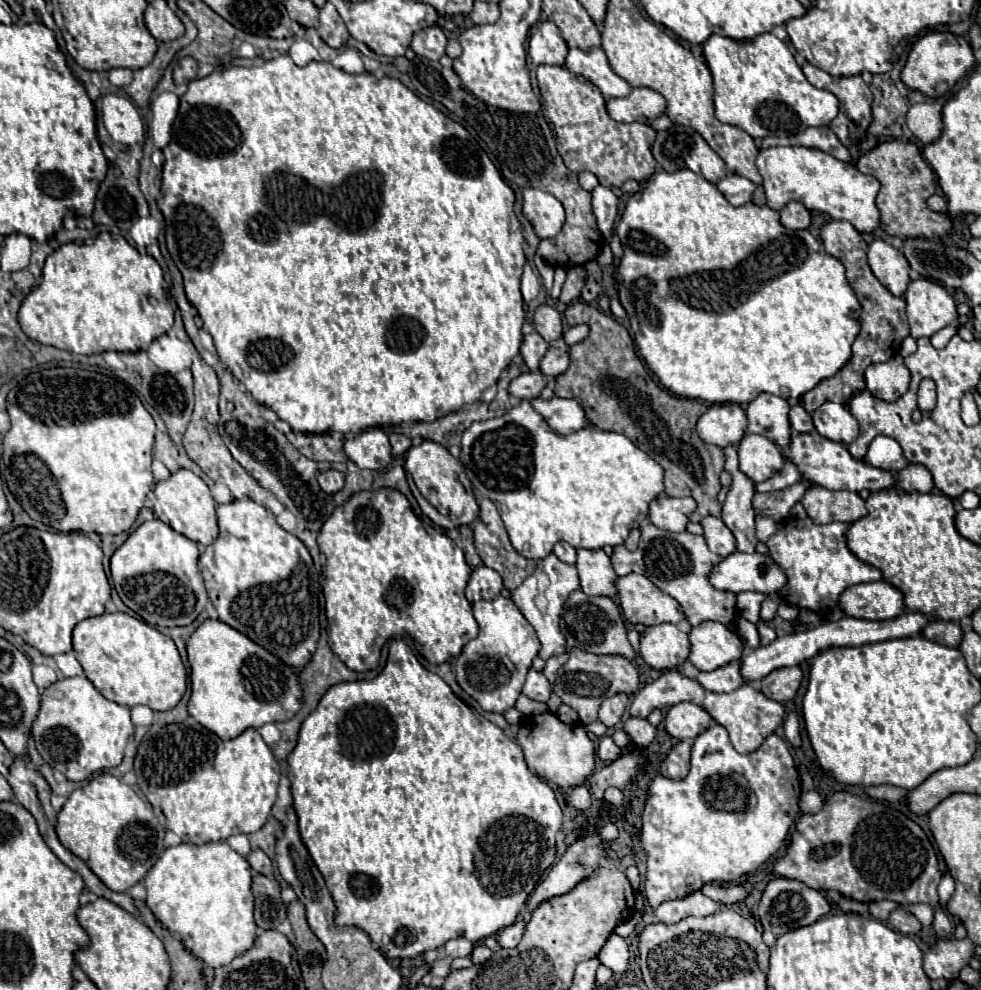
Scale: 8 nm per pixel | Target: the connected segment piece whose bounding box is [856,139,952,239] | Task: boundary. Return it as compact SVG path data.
M888 141L878 145L876 149L862 155L856 163L862 173L874 175L882 187L878 195L878 209L882 213L882 229L894 237L944 237L948 235L952 221L944 213L934 213L926 207L926 199L934 193L934 173L930 165L922 159L916 145L908 141Z

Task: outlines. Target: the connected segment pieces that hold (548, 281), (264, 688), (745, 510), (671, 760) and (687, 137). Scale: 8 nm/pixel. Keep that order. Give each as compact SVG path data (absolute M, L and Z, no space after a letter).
M540 256L534 257L534 264L539 272L539 275L542 279L543 286L548 292L553 286L554 280L554 267L550 264L547 264L544 259Z
M204 621L188 639L186 644L190 661L190 687L192 695L188 701L188 713L206 729L216 733L220 739L234 739L244 729L260 729L266 723L286 721L300 709L302 691L294 669L284 667L274 655L266 653L260 645L254 645L248 637L242 637L236 629L230 629L222 621Z
M726 447L726 471L732 475L732 485L726 495L726 503L722 507L722 521L736 537L736 549L742 553L754 553L756 535L754 535L754 481L738 469L736 447Z
M680 741L664 759L660 773L674 781L684 779L690 771L690 751L692 751L692 745L688 741Z
M674 125L670 131L660 131L656 141L654 141L654 147L652 147L652 153L658 161L658 165L666 171L678 171L678 169L684 169L688 167L690 171L702 175L706 181L710 183L718 183L722 177L728 175L726 171L726 163L718 157L718 153L704 141L704 137L700 133L696 133L694 129L690 127L684 127L684 125Z

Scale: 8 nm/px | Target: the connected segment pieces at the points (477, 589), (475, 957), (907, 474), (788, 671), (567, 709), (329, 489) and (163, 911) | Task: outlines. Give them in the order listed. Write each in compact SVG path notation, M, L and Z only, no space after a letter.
M480 565L472 571L472 577L466 587L466 599L470 603L480 599L494 599L500 595L500 591L502 591L502 577L494 569Z
M476 945L474 951L472 951L472 955L470 955L470 959L474 961L474 965L480 965L480 963L488 961L490 957L492 957L492 951L488 947L484 947L484 945Z
M910 463L906 469L900 471L902 481L896 485L896 489L904 489L904 491L920 491L920 493L930 493L934 489L934 481L932 481L932 473L920 465L920 463Z
M798 666L783 667L774 670L760 681L760 691L774 701L790 701L794 699L800 688L803 673Z
M562 704L556 712L558 718L566 724L575 724L579 722L576 711L566 704Z
M328 469L328 471L320 473L318 483L320 483L320 487L322 487L324 493L334 495L334 493L338 493L344 487L344 473L334 471L334 469Z
M226 841L218 843L180 843L176 847L168 847L162 857L152 865L150 873L144 877L148 897L146 905L154 913L154 917L172 933L180 937L184 947L198 957L206 967L218 969L228 965L234 957L248 953L250 945L256 939L256 923L254 923L254 897L250 891L252 869L246 857L238 855Z

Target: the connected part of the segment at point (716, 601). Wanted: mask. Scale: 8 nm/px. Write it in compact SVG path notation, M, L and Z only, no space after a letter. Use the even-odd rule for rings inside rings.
M648 519L640 525L642 537L636 551L628 551L624 545L614 547L612 555L612 567L616 575L628 575L628 573L642 573L646 575L660 591L676 599L686 615L686 621L696 627L702 621L718 621L726 625L728 629L734 627L738 609L736 609L736 595L728 591L718 591L710 585L708 575L710 571L722 561L720 555L712 553L704 541L702 535L692 535L688 531L682 533L670 533L664 529L658 529Z

